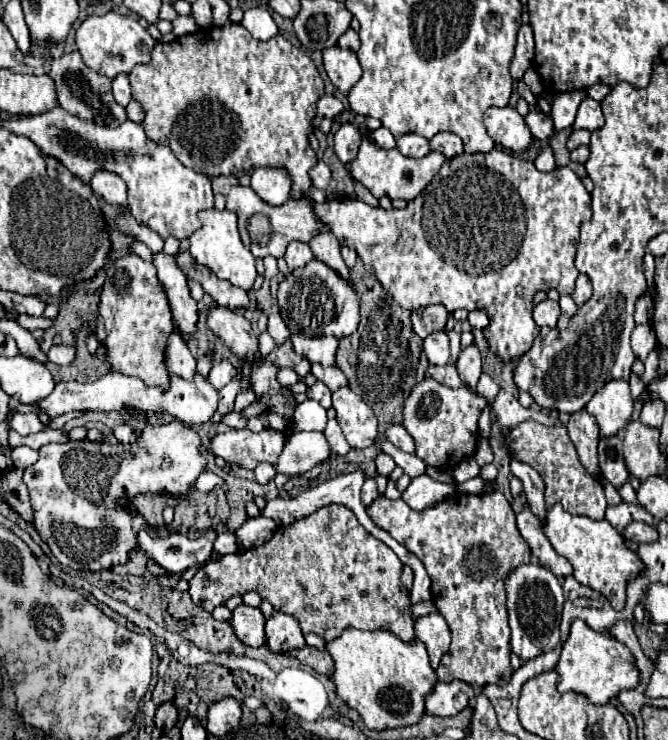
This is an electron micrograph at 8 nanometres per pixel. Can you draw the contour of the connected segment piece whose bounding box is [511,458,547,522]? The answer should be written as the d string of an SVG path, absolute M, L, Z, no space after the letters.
M515 458L511 460L511 472L513 472L513 476L517 476L523 482L527 504L529 504L531 512L539 518L539 522L545 522L547 508L545 508L545 500L543 500L545 486L543 486L541 476L529 464L523 464L523 462L515 460Z

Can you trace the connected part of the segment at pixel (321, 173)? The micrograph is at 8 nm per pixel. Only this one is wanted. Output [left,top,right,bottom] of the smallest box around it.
[309,160,331,190]

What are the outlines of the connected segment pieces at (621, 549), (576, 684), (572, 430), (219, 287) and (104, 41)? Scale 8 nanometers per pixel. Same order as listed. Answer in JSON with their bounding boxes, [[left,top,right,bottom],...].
[[543,504,645,610],[555,620,639,704],[567,410,601,482],[175,250,255,310],[77,12,155,78]]

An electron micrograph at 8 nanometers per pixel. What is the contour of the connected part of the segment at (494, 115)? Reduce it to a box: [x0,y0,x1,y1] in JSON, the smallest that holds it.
[483,106,533,152]

